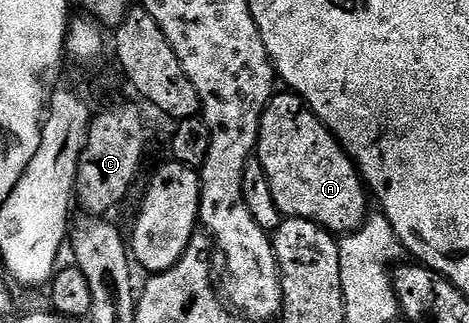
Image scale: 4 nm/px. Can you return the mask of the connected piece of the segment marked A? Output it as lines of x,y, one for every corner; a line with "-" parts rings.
281,93
274,94
273,99
267,105
267,109
263,113
261,118
261,128
259,129
259,139
257,140
257,149
255,152
256,158
261,158
261,167
265,170
265,179
269,182
269,191
273,194
273,203
278,212
282,216
290,219
309,219
313,223
319,224
320,227
325,228
326,231
334,233
348,233
350,231
356,231
367,218
367,210
365,211
365,195
367,199
367,188
362,180
361,173
357,169
356,163
349,158
349,154
344,151
341,147
341,143
328,129
319,121
319,117
314,115
308,107
305,106
305,100
299,95
292,93

